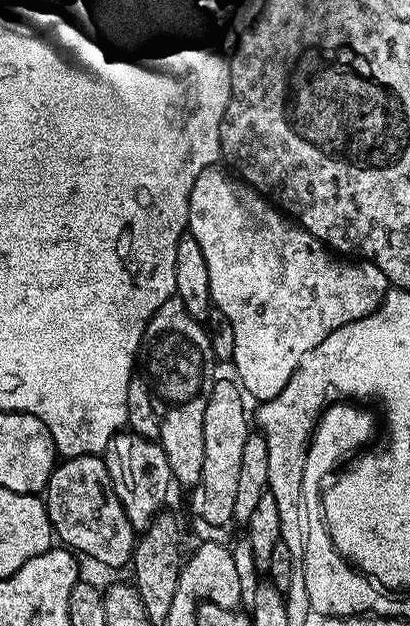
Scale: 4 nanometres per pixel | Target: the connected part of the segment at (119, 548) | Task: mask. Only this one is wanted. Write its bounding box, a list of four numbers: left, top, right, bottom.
[45,455,137,567]

